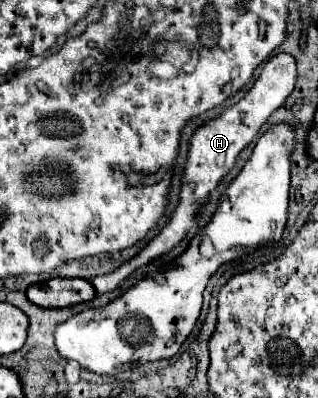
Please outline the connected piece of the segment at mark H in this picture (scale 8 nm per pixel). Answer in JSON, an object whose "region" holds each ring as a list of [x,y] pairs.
{"region":[[[278,53],[274,55],[262,69],[260,77],[256,79],[256,83],[252,85],[252,89],[232,107],[228,107],[226,111],[222,111],[218,117],[210,119],[208,123],[204,123],[202,127],[198,127],[188,143],[188,157],[186,157],[186,165],[182,171],[182,189],[180,189],[180,203],[174,209],[174,213],[170,215],[168,223],[160,229],[160,233],[148,241],[148,245],[130,261],[126,261],[124,265],[120,265],[116,271],[112,273],[104,273],[104,275],[96,275],[90,279],[90,285],[94,287],[96,293],[106,293],[106,291],[114,291],[124,279],[128,279],[134,271],[146,267],[152,259],[172,251],[182,237],[186,235],[188,229],[194,227],[194,215],[200,209],[200,205],[206,203],[208,193],[218,185],[218,181],[228,173],[228,169],[234,165],[236,157],[240,155],[240,151],[258,135],[260,127],[266,123],[266,119],[278,109],[282,107],[282,103],[286,101],[286,97],[294,91],[296,85],[296,61],[292,55],[288,53]]]}

